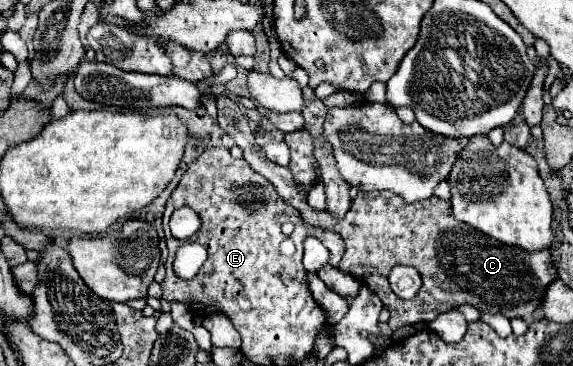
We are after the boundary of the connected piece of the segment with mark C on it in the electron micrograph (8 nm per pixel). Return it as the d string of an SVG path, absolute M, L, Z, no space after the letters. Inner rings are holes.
M228 96L216 98L218 106L218 124L234 138L234 142L244 150L244 160L254 172L264 176L274 184L276 192L300 210L302 218L320 228L334 230L342 236L346 252L340 262L340 270L356 276L362 284L378 294L384 306L390 308L388 326L392 330L414 326L418 322L430 322L442 312L448 312L460 304L470 304L480 312L504 314L508 320L522 318L532 320L534 312L544 300L544 290L556 280L556 266L552 264L550 250L526 252L516 246L508 246L480 234L480 230L454 220L450 202L444 202L436 196L426 198L424 202L408 204L398 194L384 192L358 192L352 200L350 210L342 220L334 220L330 212L318 212L308 206L304 194L296 190L296 184L290 176L290 170L270 162L256 136L252 132L250 120L244 110ZM406 264L414 266L422 276L422 288L412 300L398 298L388 284L388 274L394 266Z

